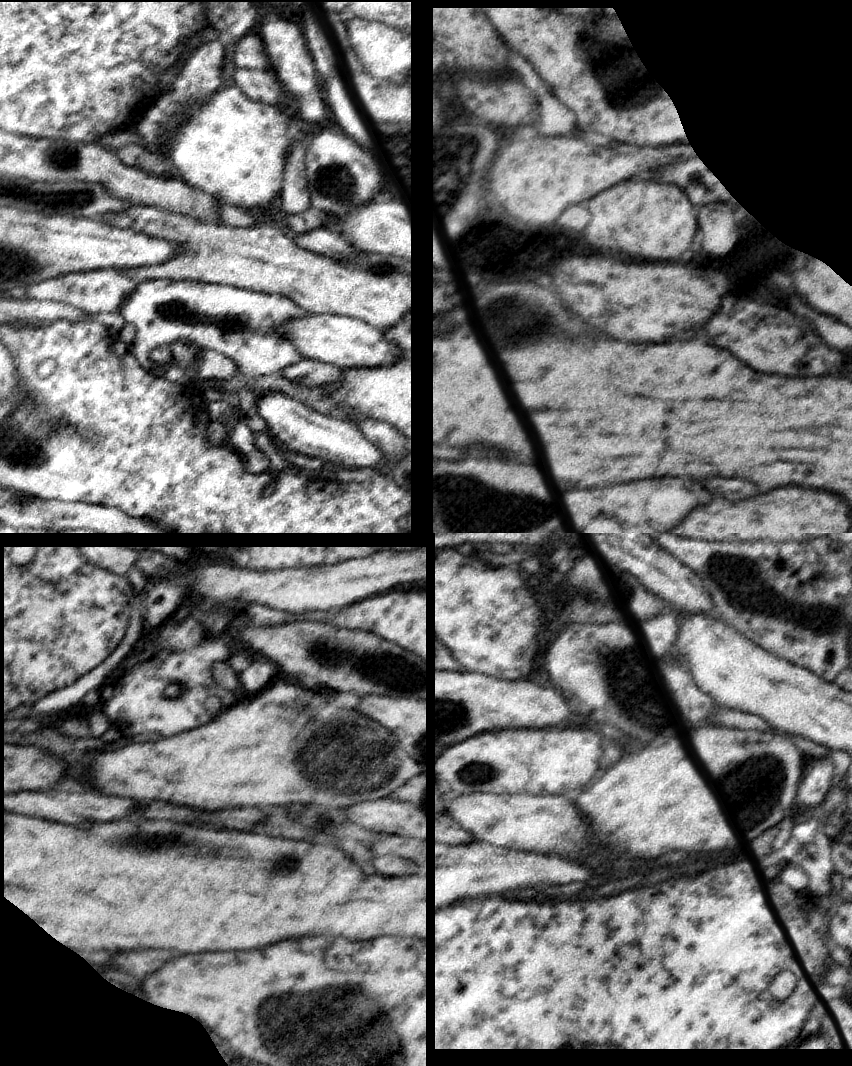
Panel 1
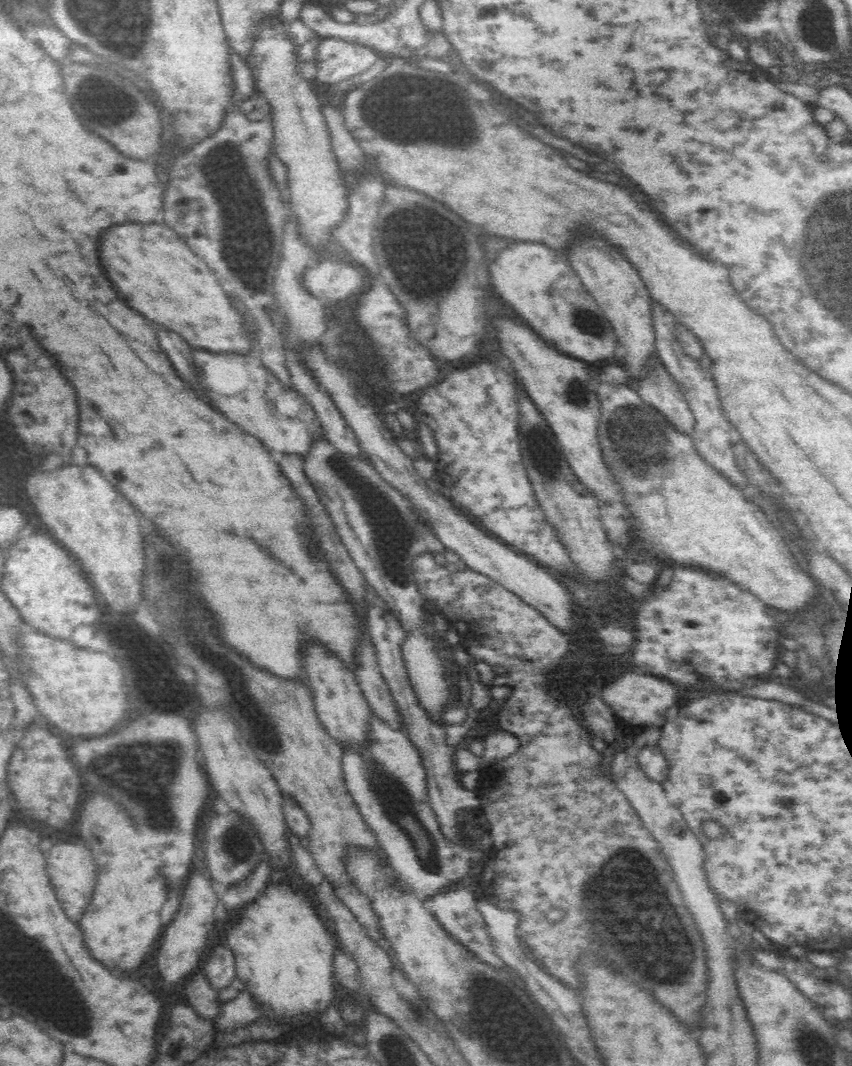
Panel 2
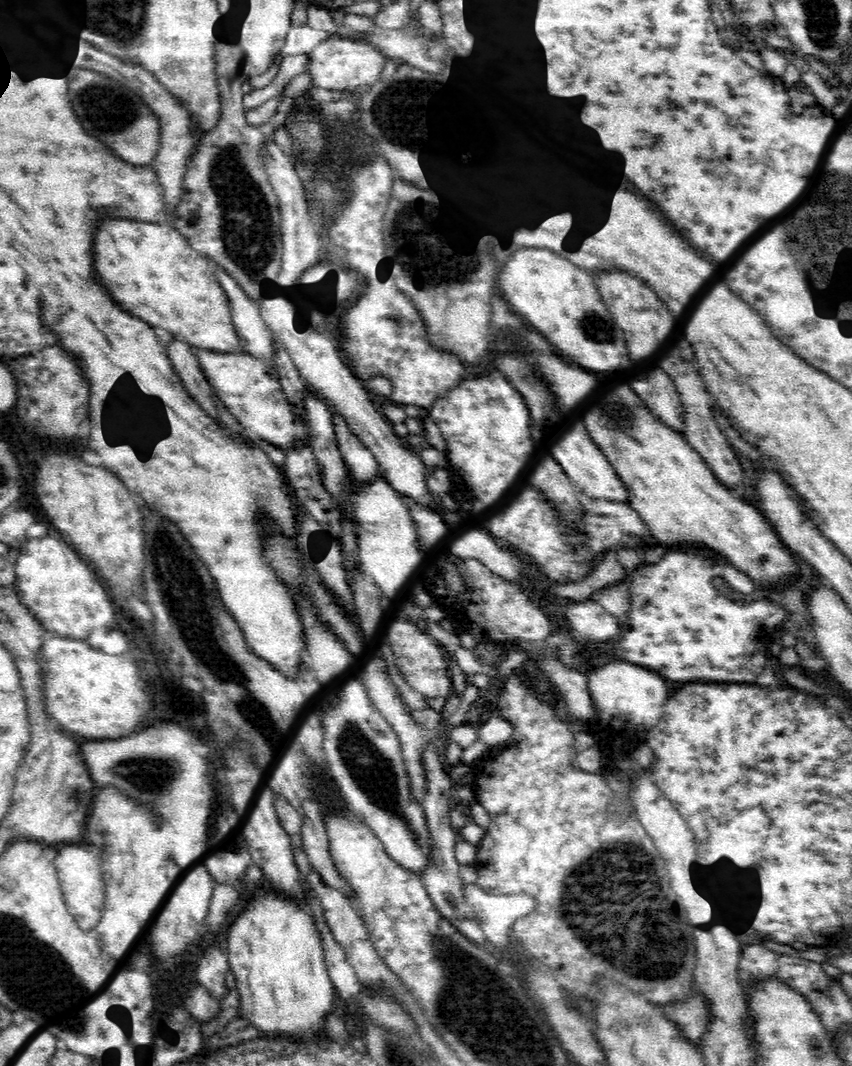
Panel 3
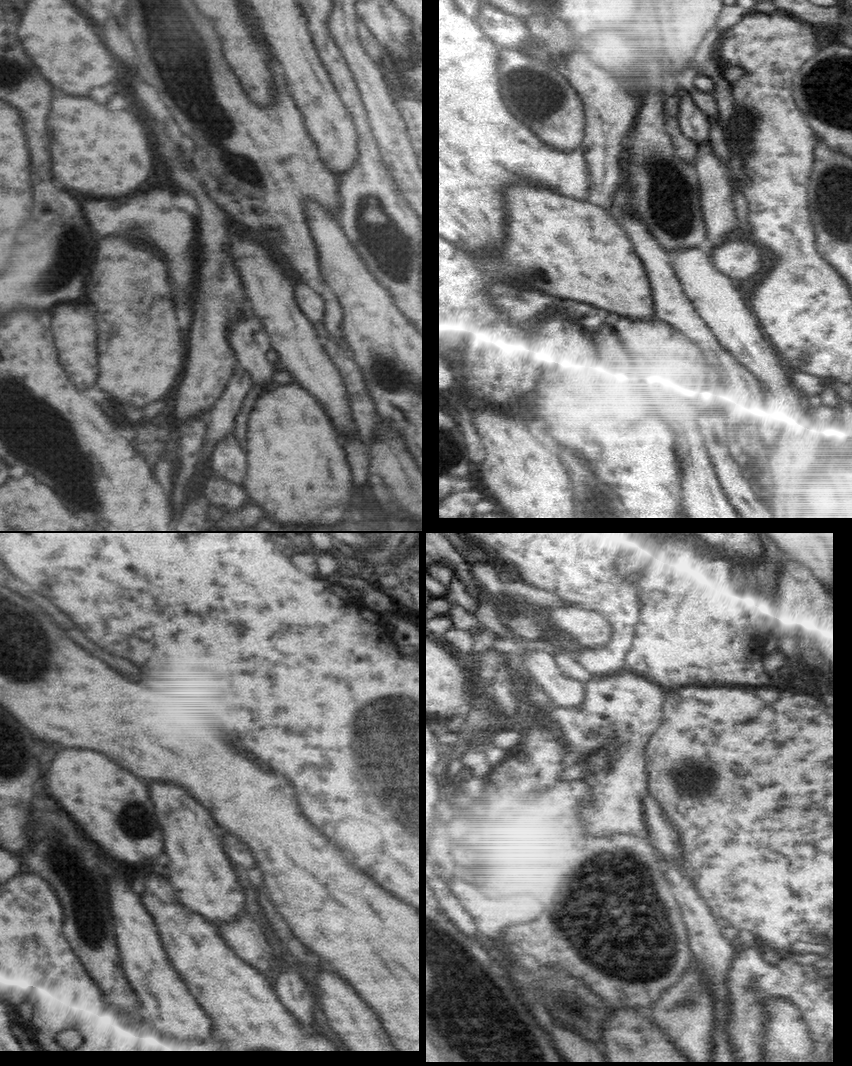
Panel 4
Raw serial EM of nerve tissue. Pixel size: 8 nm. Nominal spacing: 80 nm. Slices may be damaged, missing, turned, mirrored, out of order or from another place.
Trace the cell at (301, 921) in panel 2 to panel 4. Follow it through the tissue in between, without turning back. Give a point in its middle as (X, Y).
(297, 472)

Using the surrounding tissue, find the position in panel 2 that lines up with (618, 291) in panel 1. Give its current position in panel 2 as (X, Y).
(106, 561)

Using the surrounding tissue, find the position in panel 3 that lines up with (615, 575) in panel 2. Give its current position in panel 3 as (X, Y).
(601, 562)

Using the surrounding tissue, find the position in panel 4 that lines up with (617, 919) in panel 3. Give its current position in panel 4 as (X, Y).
(614, 923)

